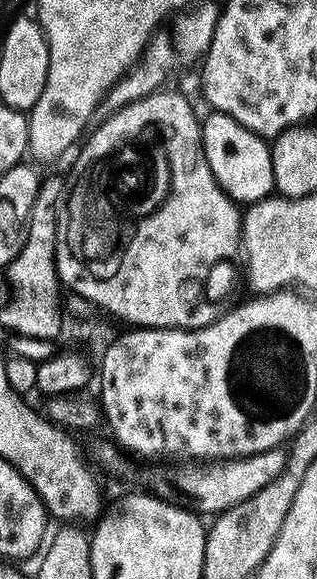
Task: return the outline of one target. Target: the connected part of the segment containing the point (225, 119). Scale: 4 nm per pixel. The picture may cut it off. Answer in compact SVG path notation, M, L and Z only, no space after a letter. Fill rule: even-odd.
M214 111L208 114L208 117L204 116L201 121L203 150L205 159L209 159L209 171L213 171L220 187L236 203L254 203L272 196L275 180L270 144L253 131L241 127L241 123L237 123L237 119L229 115Z

